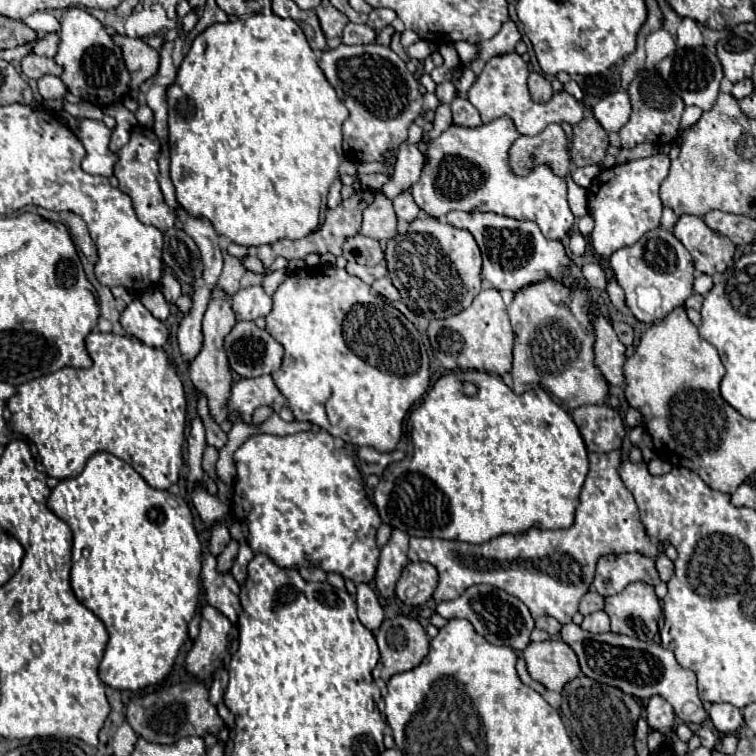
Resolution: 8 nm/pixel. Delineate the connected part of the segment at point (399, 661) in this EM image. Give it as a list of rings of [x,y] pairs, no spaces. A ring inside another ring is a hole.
[[[409,617],[385,619],[375,631],[381,651],[381,677],[389,679],[397,673],[417,667],[429,651],[429,637],[421,623]]]

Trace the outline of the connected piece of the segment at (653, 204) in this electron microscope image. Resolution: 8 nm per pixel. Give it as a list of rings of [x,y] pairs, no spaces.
[[[665,153],[615,165],[599,173],[591,189],[587,191],[587,203],[589,203],[589,215],[595,219],[591,245],[601,257],[611,257],[617,249],[637,243],[647,231],[659,227],[663,209],[659,199],[659,185],[667,175],[669,175],[669,157]]]

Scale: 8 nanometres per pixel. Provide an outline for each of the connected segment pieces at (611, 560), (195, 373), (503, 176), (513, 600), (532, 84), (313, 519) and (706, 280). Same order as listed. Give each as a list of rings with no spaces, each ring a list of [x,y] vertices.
[[[639,553],[625,555],[607,555],[597,563],[597,573],[593,587],[603,597],[621,593],[629,583],[643,581],[649,585],[659,585],[659,573],[655,569],[655,561],[643,557]]]
[[[219,285],[213,287],[209,307],[207,307],[205,317],[203,317],[203,349],[197,355],[197,359],[191,363],[189,375],[191,375],[193,385],[207,395],[211,415],[215,417],[217,423],[223,423],[227,419],[227,399],[229,399],[229,389],[231,389],[233,381],[231,381],[227,355],[225,355],[225,349],[223,349],[223,339],[233,329],[235,321],[237,319],[235,319],[235,313],[231,309],[231,297]]]
[[[509,117],[485,123],[481,127],[451,125],[435,141],[429,143],[429,163],[423,167],[421,179],[411,189],[415,203],[435,219],[443,219],[449,211],[493,211],[517,221],[533,221],[549,239],[563,239],[573,227],[573,213],[567,205],[567,181],[553,175],[545,165],[527,177],[517,177],[509,169],[509,147],[519,137]]]
[[[473,585],[459,599],[439,603],[435,611],[445,619],[469,619],[475,631],[483,635],[487,641],[491,641],[493,645],[507,645],[515,651],[523,651],[529,645],[529,635],[535,627],[533,617],[523,601],[491,585]]]
[[[531,71],[531,75],[529,75],[529,91],[531,91],[533,101],[549,101],[549,97],[553,95],[551,83],[535,71]]]
[[[305,431],[305,433],[295,433],[295,435],[253,435],[249,437],[233,455],[235,467],[237,467],[237,483],[233,491],[233,517],[237,521],[245,521],[249,527],[249,537],[247,543],[253,549],[253,553],[265,553],[275,565],[281,565],[281,569],[301,569],[301,567],[319,567],[323,571],[339,573],[343,579],[349,579],[353,583],[371,583],[377,571],[379,563],[379,547],[375,541],[377,527],[381,525],[381,517],[377,513],[377,507],[369,501],[367,491],[363,487],[363,479],[359,469],[355,467],[353,453],[347,449],[337,449],[333,445],[333,437],[327,431]]]
[[[695,273],[695,285],[693,285],[693,291],[695,291],[695,293],[705,295],[711,287],[713,287],[713,279],[711,279],[709,275],[705,275],[705,273]]]

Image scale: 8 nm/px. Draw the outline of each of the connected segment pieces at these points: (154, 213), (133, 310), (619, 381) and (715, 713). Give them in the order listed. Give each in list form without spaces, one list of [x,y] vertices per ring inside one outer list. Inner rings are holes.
[[[137,125],[131,129],[131,139],[129,143],[117,153],[119,161],[115,165],[115,175],[119,179],[119,189],[123,193],[127,193],[133,199],[135,211],[137,211],[137,219],[145,225],[153,225],[161,231],[167,231],[175,225],[177,217],[173,213],[173,209],[169,209],[169,205],[163,199],[163,193],[159,186],[159,154],[161,152],[161,143],[157,139],[157,135],[153,133],[153,129],[147,129],[143,125]]]
[[[133,299],[121,313],[121,327],[127,335],[143,341],[149,347],[163,347],[169,335],[165,325],[155,319],[139,299]]]
[[[595,315],[595,365],[603,371],[611,385],[625,385],[623,365],[627,361],[625,345],[617,339],[611,323],[601,315]]]
[[[711,703],[707,709],[713,727],[721,733],[735,733],[743,725],[741,711],[729,703]]]

